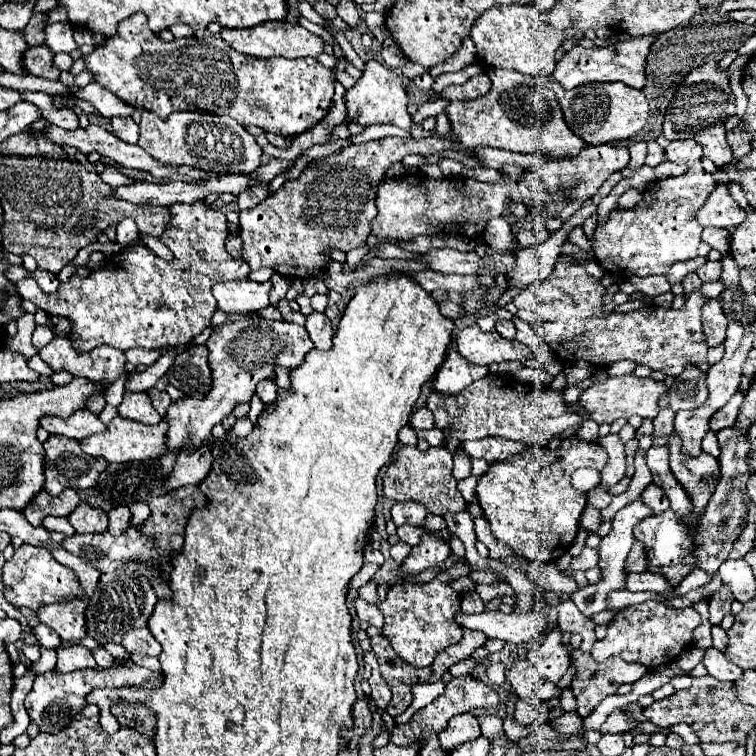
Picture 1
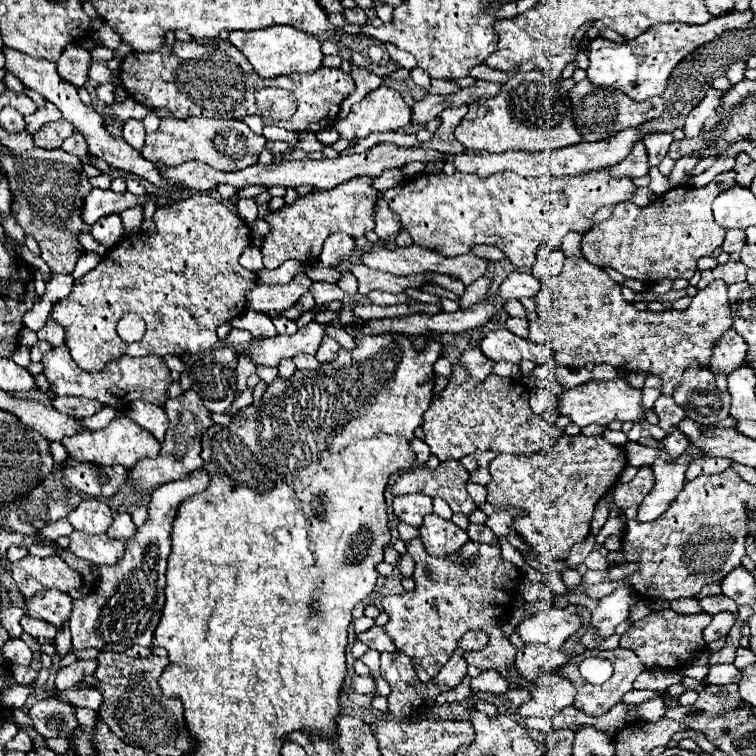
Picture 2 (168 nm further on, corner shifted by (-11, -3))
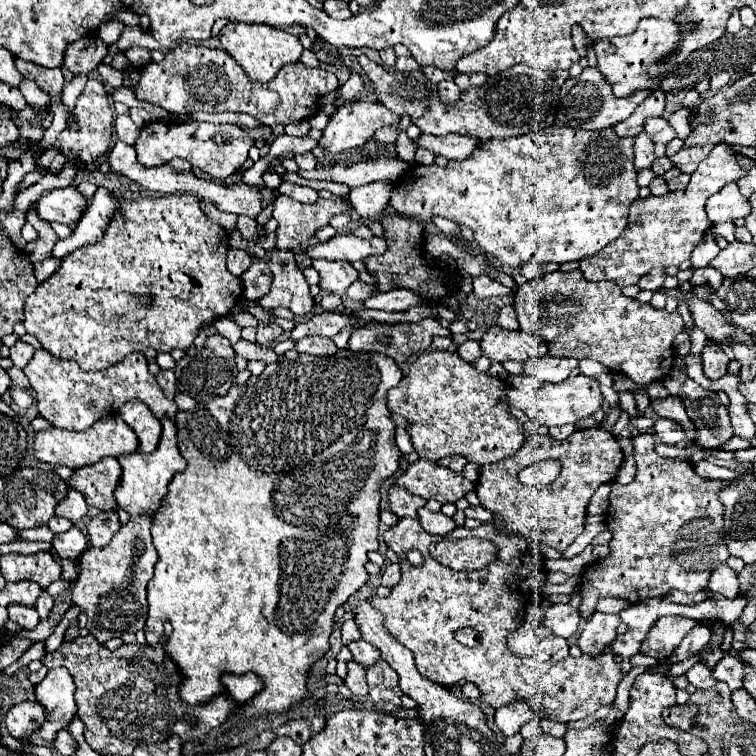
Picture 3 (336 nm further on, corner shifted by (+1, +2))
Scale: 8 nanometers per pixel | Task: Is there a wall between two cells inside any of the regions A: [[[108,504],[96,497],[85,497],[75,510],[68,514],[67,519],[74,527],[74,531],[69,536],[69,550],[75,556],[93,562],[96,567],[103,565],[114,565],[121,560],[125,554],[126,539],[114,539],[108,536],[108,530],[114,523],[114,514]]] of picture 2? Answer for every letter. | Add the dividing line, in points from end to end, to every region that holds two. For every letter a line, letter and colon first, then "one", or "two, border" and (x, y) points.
A: two, border (74, 530), (84, 531), (88, 534), (107, 533)

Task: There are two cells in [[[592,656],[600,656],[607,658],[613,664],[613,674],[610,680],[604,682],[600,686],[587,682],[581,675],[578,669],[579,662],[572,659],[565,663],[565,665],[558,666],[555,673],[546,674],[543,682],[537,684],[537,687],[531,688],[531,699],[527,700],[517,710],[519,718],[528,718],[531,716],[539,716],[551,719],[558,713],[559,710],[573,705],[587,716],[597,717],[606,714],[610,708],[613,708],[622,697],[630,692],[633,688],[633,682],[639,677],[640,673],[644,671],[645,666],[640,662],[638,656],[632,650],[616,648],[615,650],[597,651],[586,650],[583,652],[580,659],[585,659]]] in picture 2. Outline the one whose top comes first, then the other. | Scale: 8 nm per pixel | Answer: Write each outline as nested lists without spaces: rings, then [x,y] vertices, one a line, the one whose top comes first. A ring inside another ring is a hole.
[[[616,648],[615,650],[608,651],[597,651],[594,650],[586,650],[583,652],[580,659],[585,659],[592,656],[600,656],[603,658],[607,658],[613,664],[613,674],[610,680],[604,682],[600,686],[596,684],[591,684],[587,682],[581,675],[578,669],[579,662],[572,659],[565,663],[565,665],[558,666],[558,672],[561,675],[566,676],[569,680],[572,680],[574,687],[576,688],[576,697],[573,706],[584,712],[587,716],[597,717],[602,716],[602,714],[606,714],[610,708],[613,708],[618,702],[622,700],[622,697],[630,692],[633,688],[633,682],[636,681],[636,678],[639,677],[640,673],[644,671],[645,666],[640,662],[638,656],[632,652],[632,650]]]
[[[557,671],[546,674],[543,682],[531,688],[531,694],[531,699],[517,710],[519,718],[539,716],[551,719],[559,710],[574,704],[576,688],[572,680]]]

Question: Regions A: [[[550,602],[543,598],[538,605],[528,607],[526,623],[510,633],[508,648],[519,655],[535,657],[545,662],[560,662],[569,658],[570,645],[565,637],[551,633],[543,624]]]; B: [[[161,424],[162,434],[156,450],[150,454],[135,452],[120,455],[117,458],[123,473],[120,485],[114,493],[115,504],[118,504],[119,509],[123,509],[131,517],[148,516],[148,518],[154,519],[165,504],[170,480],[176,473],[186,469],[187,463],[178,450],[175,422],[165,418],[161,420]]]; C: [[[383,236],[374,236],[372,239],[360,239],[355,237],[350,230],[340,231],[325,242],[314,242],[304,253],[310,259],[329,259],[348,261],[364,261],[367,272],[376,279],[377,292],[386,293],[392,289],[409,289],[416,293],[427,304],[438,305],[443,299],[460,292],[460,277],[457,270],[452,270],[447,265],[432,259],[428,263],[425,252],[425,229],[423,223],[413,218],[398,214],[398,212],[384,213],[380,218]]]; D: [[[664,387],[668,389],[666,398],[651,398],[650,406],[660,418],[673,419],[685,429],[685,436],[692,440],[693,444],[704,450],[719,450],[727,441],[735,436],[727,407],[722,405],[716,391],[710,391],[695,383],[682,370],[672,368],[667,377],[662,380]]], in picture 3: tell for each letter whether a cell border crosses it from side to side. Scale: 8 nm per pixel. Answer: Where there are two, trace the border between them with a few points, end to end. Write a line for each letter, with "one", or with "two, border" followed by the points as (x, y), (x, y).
A: one
B: one
C: two, border (383, 236), (387, 245), (385, 251), (380, 254), (365, 256), (362, 259)
D: two, border (669, 394), (674, 394), (681, 399), (685, 413), (692, 424), (692, 440)

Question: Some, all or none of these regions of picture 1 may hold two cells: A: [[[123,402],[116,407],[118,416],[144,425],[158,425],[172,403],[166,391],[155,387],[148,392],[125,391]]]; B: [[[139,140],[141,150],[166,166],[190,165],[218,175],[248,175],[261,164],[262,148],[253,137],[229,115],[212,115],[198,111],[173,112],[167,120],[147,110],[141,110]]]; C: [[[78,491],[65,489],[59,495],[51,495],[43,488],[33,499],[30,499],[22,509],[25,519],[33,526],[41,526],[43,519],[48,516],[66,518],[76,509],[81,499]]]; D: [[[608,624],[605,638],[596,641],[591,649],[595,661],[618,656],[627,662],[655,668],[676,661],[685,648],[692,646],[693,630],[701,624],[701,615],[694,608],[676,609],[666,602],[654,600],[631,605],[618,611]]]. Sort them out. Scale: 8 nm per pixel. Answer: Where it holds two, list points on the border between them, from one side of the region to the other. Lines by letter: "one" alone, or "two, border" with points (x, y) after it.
A: two, border (148, 392), (147, 394), (152, 406), (162, 418)
B: one
C: one
D: one

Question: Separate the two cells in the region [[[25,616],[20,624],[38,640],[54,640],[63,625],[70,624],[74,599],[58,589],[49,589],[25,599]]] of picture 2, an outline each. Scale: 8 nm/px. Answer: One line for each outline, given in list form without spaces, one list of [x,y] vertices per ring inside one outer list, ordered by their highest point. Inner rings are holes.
[[[49,589],[25,601],[25,615],[49,622],[49,625],[58,630],[63,630],[63,625],[70,624],[74,599],[69,594]]]
[[[29,615],[23,616],[20,624],[26,634],[41,641],[54,640],[54,637],[57,636],[58,629],[49,625],[49,622],[40,621],[37,618],[29,617]]]

